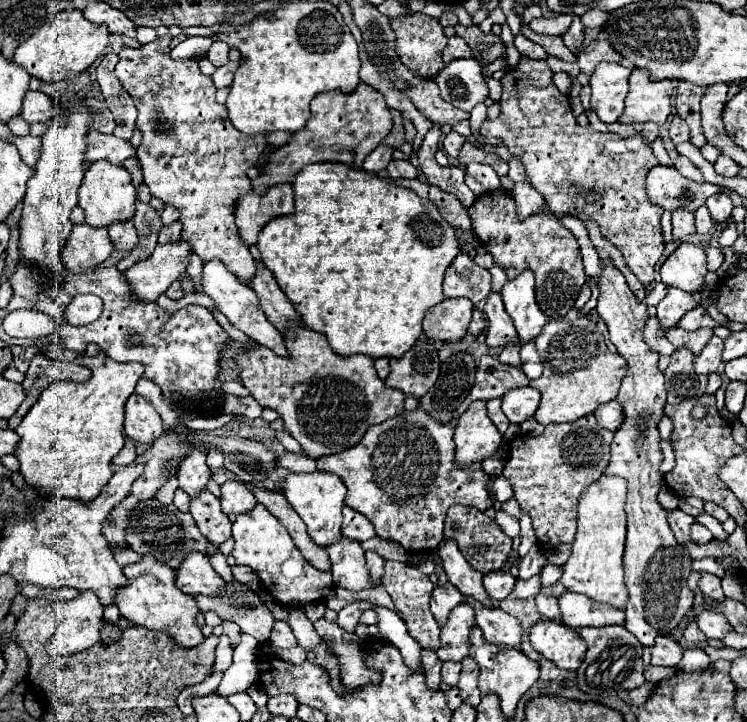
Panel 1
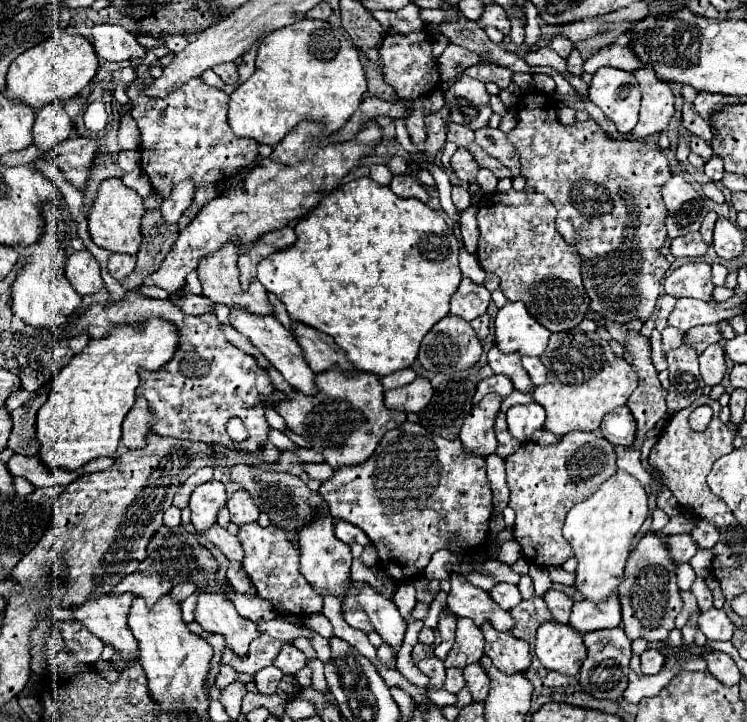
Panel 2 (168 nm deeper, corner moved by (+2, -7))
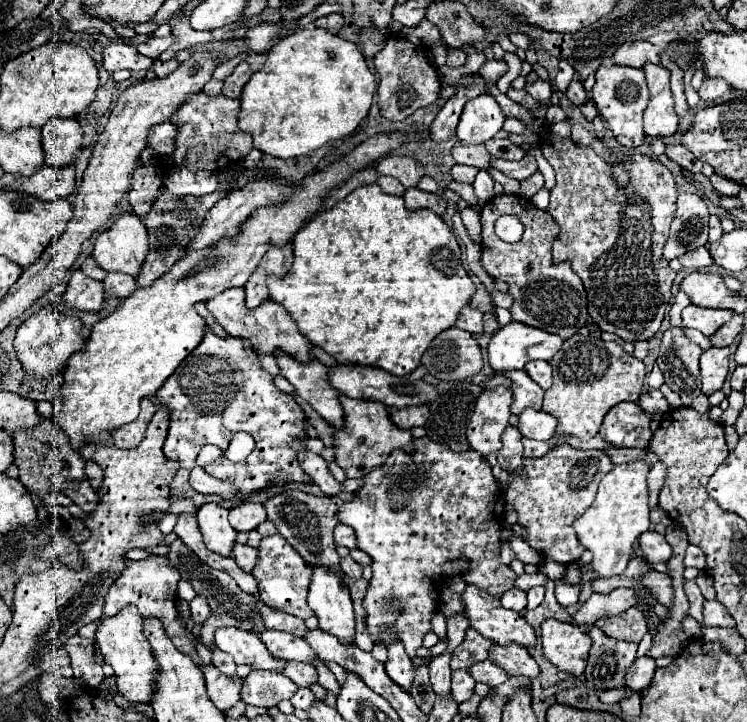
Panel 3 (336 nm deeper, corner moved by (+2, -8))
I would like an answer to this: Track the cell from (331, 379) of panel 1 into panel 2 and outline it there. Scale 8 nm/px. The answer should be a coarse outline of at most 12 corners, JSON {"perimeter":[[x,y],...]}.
{"perimeter":[[371,372],[315,376],[277,412],[333,470],[407,420]]}

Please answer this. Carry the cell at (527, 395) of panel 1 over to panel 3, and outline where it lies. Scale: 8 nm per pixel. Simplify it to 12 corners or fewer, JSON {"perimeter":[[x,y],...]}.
{"perimeter":[[525,409],[519,431],[527,439],[547,441],[557,419],[545,411]]}

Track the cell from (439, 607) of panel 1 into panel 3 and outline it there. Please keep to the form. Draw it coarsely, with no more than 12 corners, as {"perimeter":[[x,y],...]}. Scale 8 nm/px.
{"perimeter":[[449,651],[429,661],[429,677],[437,695],[451,695]]}

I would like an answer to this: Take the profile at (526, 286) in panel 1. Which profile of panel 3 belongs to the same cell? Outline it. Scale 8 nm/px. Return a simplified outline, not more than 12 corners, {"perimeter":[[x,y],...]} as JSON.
{"perimeter":[[511,321],[493,333],[489,365],[523,369],[549,361],[563,339]]}

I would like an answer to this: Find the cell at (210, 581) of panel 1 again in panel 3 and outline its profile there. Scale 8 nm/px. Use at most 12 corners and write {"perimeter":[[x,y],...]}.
{"perimeter":[[237,627],[215,631],[215,643],[237,665],[283,669],[265,643]]}

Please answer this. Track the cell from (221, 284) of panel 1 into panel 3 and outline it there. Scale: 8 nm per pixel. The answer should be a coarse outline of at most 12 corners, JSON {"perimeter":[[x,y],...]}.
{"perimeter":[[273,353],[281,375],[331,425],[341,427],[339,391],[319,359]]}

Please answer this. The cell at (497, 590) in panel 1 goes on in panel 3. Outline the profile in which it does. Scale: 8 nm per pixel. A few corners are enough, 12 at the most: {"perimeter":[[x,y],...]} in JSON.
{"perimeter":[[505,591],[499,601],[505,609],[523,613],[525,591]]}

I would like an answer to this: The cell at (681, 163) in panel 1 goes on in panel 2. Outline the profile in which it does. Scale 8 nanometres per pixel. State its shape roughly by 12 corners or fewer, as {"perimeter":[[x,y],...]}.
{"perimeter":[[703,184],[703,194],[709,200],[723,204],[723,192],[715,184]]}

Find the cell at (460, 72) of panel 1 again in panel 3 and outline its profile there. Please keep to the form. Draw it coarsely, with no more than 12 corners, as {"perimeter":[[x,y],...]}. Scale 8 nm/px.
{"perimeter":[[491,95],[465,103],[457,125],[463,143],[485,143],[505,115]]}

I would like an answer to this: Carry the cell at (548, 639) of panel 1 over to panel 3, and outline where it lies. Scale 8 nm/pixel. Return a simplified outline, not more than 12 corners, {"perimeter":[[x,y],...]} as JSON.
{"perimeter":[[547,619],[547,661],[571,675],[585,671],[591,639],[573,623]]}

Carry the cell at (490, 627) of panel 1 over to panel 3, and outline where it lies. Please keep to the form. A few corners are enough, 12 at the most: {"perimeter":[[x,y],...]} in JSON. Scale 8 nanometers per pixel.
{"perimeter":[[493,643],[489,661],[529,679],[539,665],[517,643]]}

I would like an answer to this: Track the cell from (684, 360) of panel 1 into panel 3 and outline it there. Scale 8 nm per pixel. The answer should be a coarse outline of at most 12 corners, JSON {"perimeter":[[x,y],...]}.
{"perimeter":[[663,333],[657,365],[687,407],[701,393],[701,349]]}

